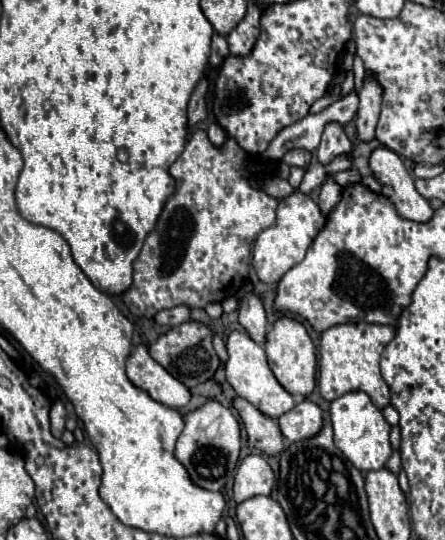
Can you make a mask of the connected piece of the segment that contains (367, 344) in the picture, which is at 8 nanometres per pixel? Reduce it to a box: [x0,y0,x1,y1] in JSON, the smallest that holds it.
[319,323,395,409]

